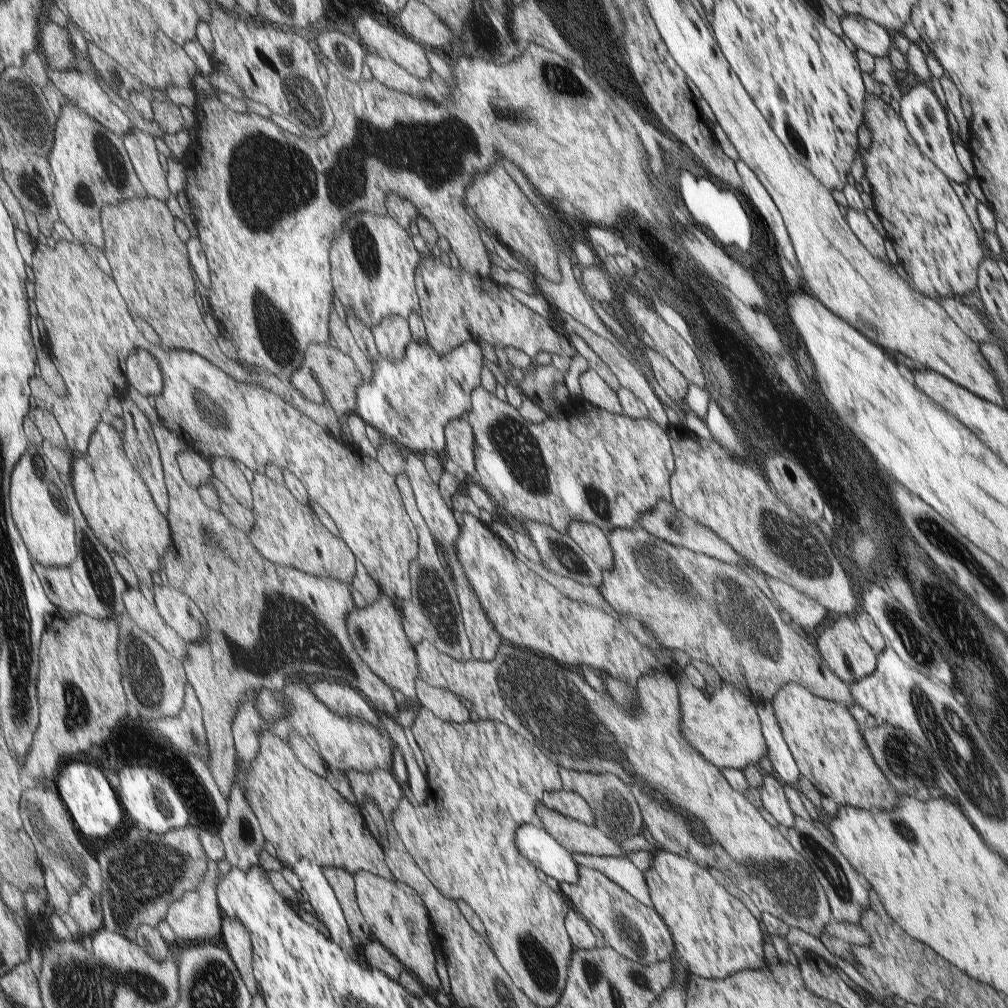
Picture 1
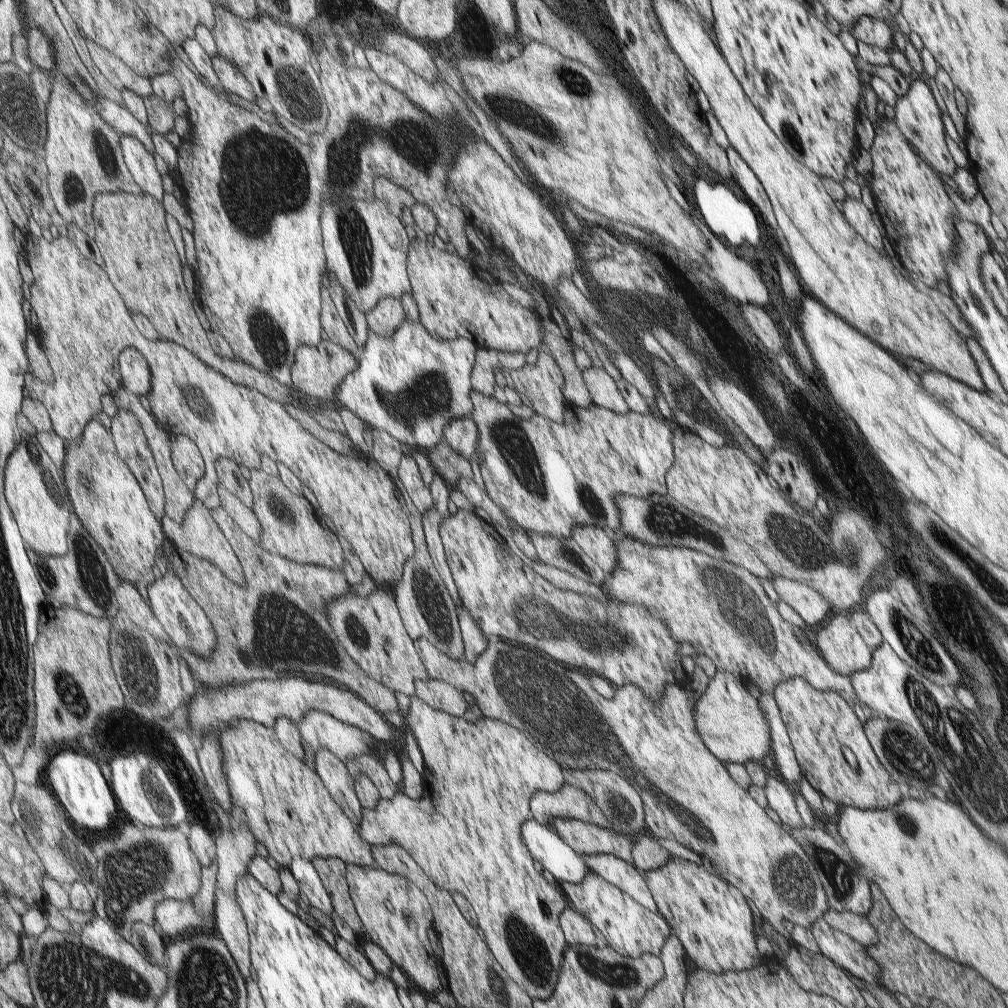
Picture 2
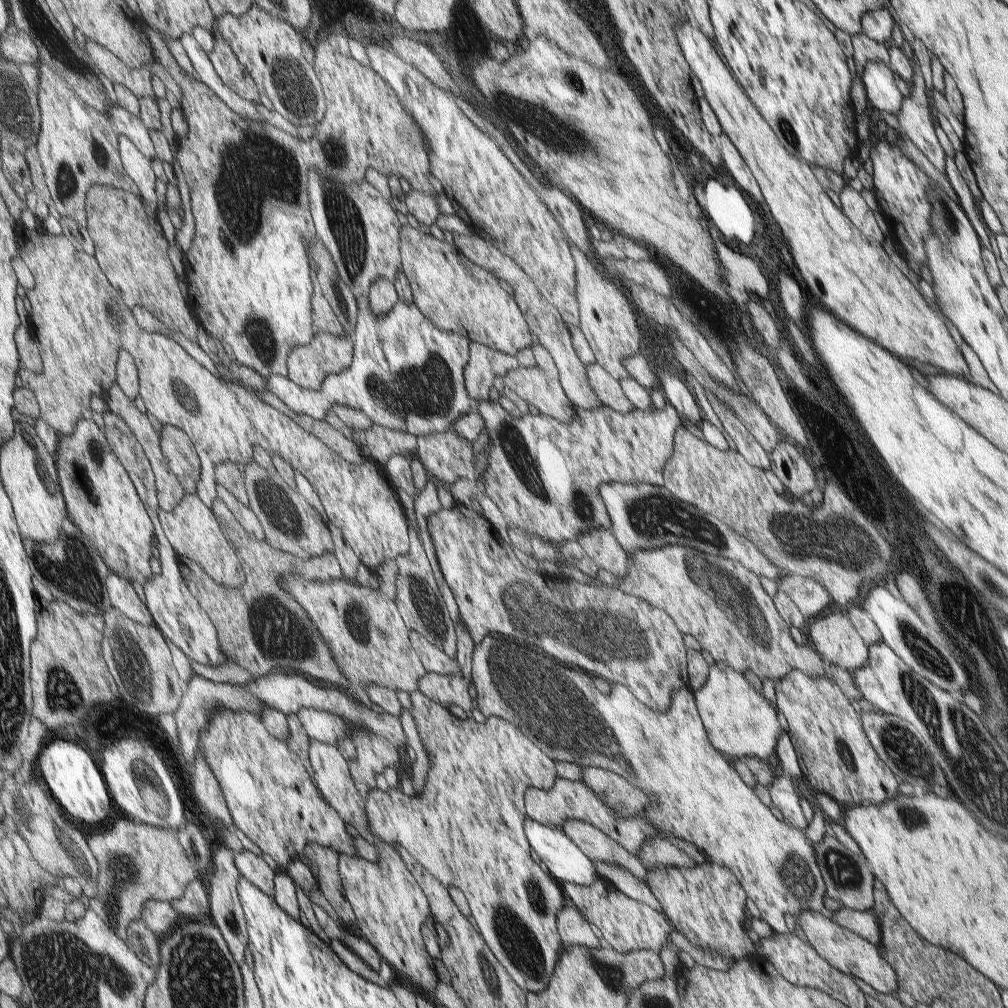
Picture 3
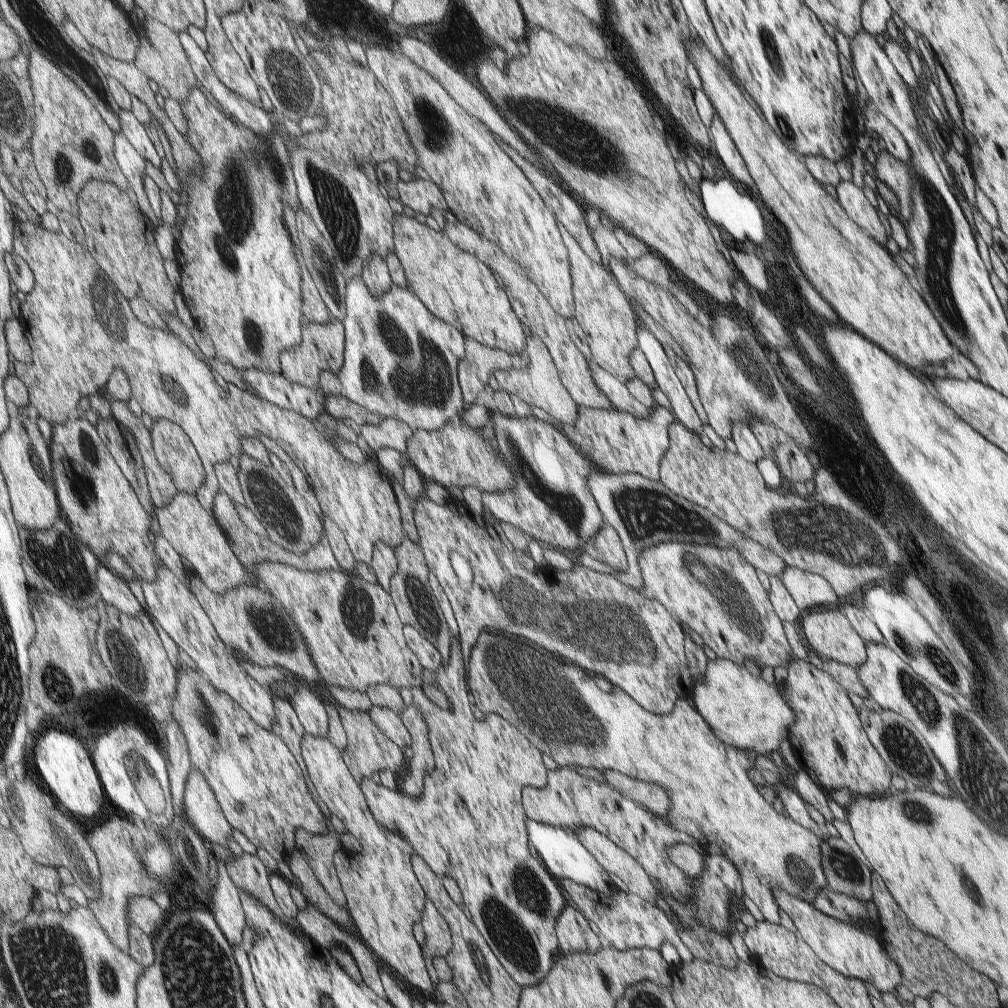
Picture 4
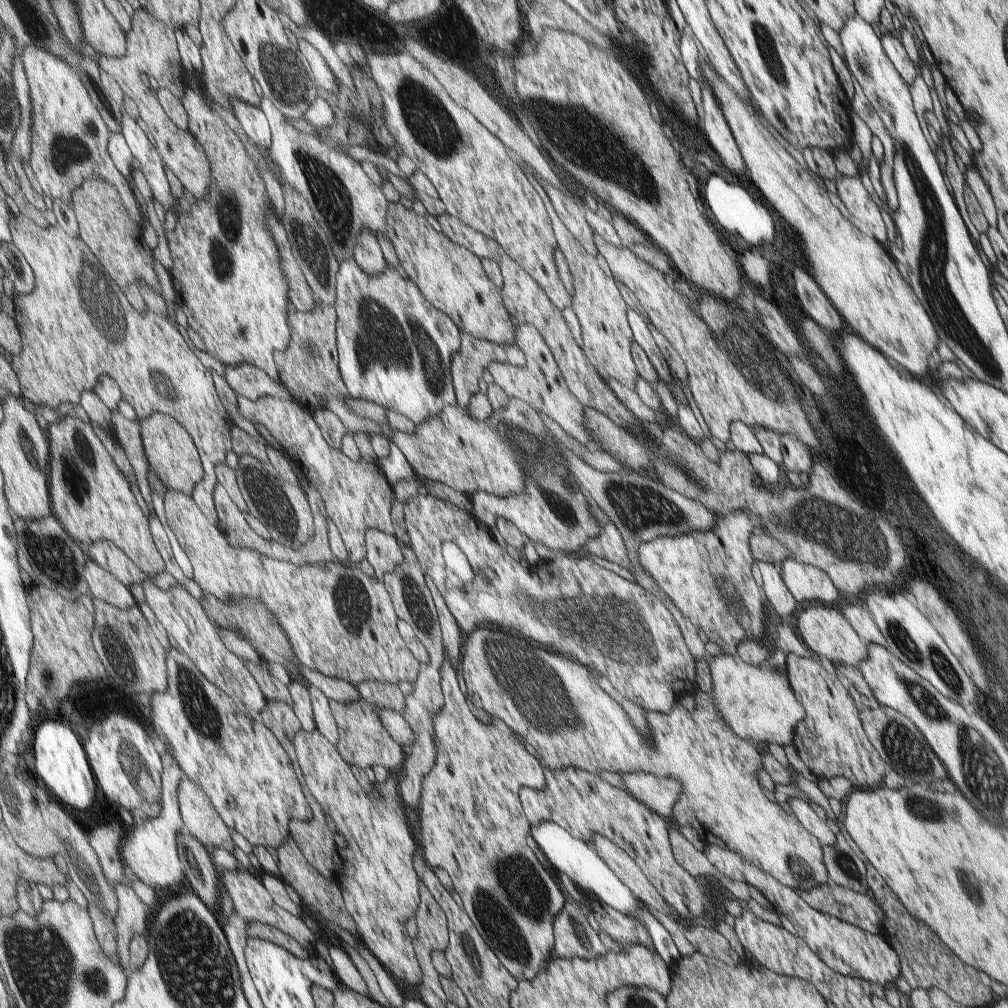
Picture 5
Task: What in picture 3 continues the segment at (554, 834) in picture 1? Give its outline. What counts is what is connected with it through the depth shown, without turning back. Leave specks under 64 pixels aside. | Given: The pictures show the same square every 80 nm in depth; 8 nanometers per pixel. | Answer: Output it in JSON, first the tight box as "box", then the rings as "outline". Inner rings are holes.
{"box":[559,819,647,883],"outline":[[[567,819],[560,824],[559,829],[591,861],[615,863],[645,883],[647,870],[636,855],[619,846],[593,824]]]}

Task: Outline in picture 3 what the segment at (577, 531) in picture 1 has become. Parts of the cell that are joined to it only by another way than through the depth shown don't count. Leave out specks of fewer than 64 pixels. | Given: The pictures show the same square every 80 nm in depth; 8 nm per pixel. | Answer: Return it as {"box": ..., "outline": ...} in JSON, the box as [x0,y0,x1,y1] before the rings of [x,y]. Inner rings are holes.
{"box":[576,527,627,578],"outline":[[[597,527],[588,530],[583,536],[577,537],[576,541],[598,570],[603,568],[618,578],[627,572],[627,554],[608,529]]]}

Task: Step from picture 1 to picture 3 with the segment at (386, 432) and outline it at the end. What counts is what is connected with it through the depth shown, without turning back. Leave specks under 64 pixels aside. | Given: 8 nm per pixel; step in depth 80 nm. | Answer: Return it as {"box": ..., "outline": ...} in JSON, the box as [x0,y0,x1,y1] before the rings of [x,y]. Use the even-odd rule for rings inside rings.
{"box":[266,298,471,438],"outline":[[[369,298],[357,299],[358,325],[354,331],[354,361],[345,370],[345,374],[337,376],[339,384],[327,384],[325,396],[321,392],[313,393],[301,388],[289,377],[271,375],[266,381],[269,392],[275,394],[289,409],[297,414],[306,414],[323,421],[330,415],[333,406],[342,404],[346,407],[363,411],[374,424],[397,431],[411,433],[417,438],[427,438],[433,433],[440,433],[450,428],[455,420],[471,412],[471,397],[464,386],[464,374],[468,364],[468,350],[471,341],[456,330],[442,331],[423,314],[416,305],[405,304],[400,300],[391,313],[377,317],[372,311]]]}

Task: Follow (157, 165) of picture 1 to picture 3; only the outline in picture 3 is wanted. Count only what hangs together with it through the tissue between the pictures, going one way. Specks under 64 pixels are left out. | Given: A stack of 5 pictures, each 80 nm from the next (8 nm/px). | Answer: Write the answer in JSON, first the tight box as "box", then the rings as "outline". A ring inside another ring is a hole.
{"box":[118,135,159,210],"outline":[[[119,135],[121,142],[118,144],[121,161],[126,168],[128,175],[136,182],[141,196],[150,206],[151,210],[159,208],[159,198],[157,198],[157,176],[153,172],[151,159],[145,156],[139,147],[125,135]]]}

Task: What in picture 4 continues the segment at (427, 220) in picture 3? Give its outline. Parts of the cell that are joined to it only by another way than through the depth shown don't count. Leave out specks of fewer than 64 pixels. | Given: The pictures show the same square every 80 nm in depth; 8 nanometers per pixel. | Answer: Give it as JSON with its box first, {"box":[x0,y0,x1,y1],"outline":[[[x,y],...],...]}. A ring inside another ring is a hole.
{"box":[397,178,445,216],"outline":[[[420,178],[405,183],[399,180],[397,188],[402,204],[409,206],[414,212],[419,212],[425,216],[433,214],[433,208],[445,211],[445,202],[441,200],[441,191],[433,184]]]}

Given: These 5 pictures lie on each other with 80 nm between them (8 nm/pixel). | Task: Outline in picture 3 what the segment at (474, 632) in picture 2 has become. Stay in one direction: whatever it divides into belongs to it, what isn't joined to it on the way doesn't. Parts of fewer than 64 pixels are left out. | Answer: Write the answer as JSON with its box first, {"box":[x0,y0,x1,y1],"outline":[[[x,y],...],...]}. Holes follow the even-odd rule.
{"box":[366,618,563,993],"outline":[[[461,618],[456,624],[454,631],[456,634],[456,655],[454,656],[454,659],[457,661],[457,664],[461,669],[463,678],[427,673],[420,681],[420,690],[411,694],[412,707],[410,711],[415,717],[420,737],[430,756],[431,766],[426,778],[425,788],[422,790],[421,794],[415,796],[405,794],[399,787],[391,789],[388,792],[381,792],[381,790],[378,789],[372,790],[369,793],[366,802],[368,822],[371,823],[372,833],[377,838],[395,846],[403,845],[418,860],[418,862],[433,875],[433,878],[438,880],[445,888],[458,888],[467,901],[470,910],[470,921],[481,935],[487,948],[489,948],[493,953],[493,956],[497,959],[497,962],[499,962],[504,968],[504,971],[511,977],[511,980],[513,980],[524,993],[541,993],[546,990],[547,986],[549,986],[549,981],[551,981],[552,976],[551,972],[554,971],[555,962],[558,961],[557,954],[559,954],[559,946],[562,945],[562,942],[559,942],[560,934],[557,932],[557,928],[555,928],[555,910],[561,906],[563,896],[561,896],[561,890],[555,886],[555,882],[553,882],[553,880],[541,870],[539,865],[537,865],[538,862],[533,862],[533,860],[531,860],[531,852],[529,852],[529,846],[527,846],[528,840],[525,840],[526,834],[523,834],[525,825],[523,822],[523,818],[525,818],[525,810],[523,810],[523,790],[509,790],[509,788],[505,788],[505,790],[497,790],[497,786],[495,786],[495,784],[497,784],[497,776],[493,778],[493,766],[491,766],[491,762],[489,762],[489,758],[487,758],[487,770],[483,770],[483,764],[485,764],[485,761],[483,761],[485,758],[483,758],[483,756],[487,754],[485,750],[489,750],[489,754],[491,754],[491,748],[501,748],[501,750],[505,750],[505,762],[509,762],[509,764],[503,764],[503,766],[509,768],[507,780],[513,778],[513,782],[507,782],[507,786],[511,786],[511,784],[521,784],[523,788],[525,788],[525,786],[534,786],[535,788],[549,790],[558,776],[555,771],[555,764],[553,764],[554,760],[549,760],[549,757],[546,754],[543,754],[539,748],[535,748],[535,746],[523,736],[523,732],[519,732],[519,729],[515,728],[513,723],[509,724],[505,719],[494,717],[493,715],[486,717],[484,724],[476,723],[475,720],[473,720],[470,713],[472,708],[471,699],[467,693],[467,686],[470,682],[472,654],[475,652],[476,643],[472,641],[472,635],[469,634],[468,628]],[[448,706],[459,706],[468,717],[467,720],[460,720],[449,713],[447,710]]]}

